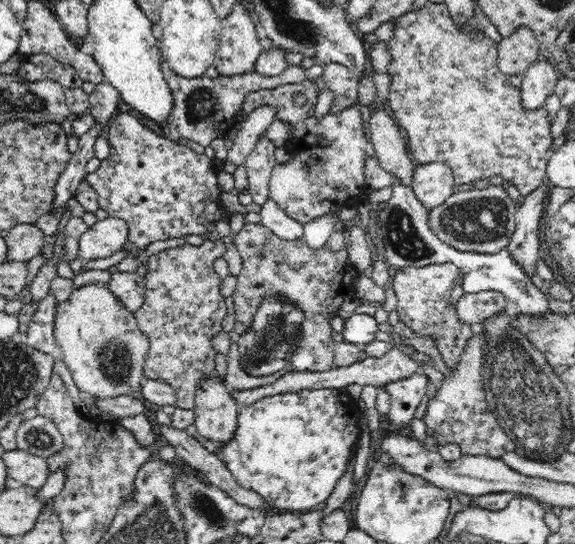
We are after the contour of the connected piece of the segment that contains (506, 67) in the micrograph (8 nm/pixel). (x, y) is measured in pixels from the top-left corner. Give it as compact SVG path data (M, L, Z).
M527 27L498 43L498 67L505 75L525 75L540 56L540 44L535 34Z

